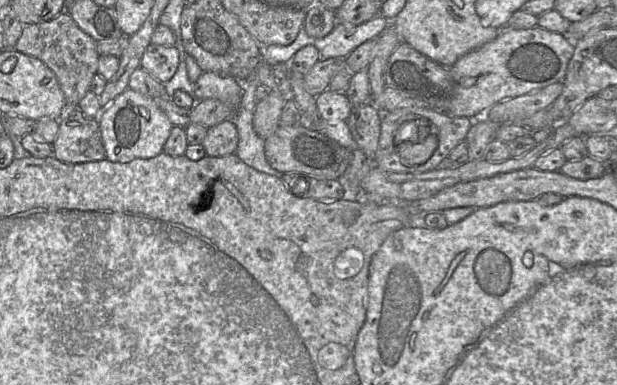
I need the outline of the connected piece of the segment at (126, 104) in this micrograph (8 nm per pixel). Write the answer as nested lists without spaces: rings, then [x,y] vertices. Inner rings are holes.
[[[127,88],[102,110],[99,126],[106,159],[125,163],[133,159],[153,158],[164,152],[173,124],[158,106],[157,99]]]

